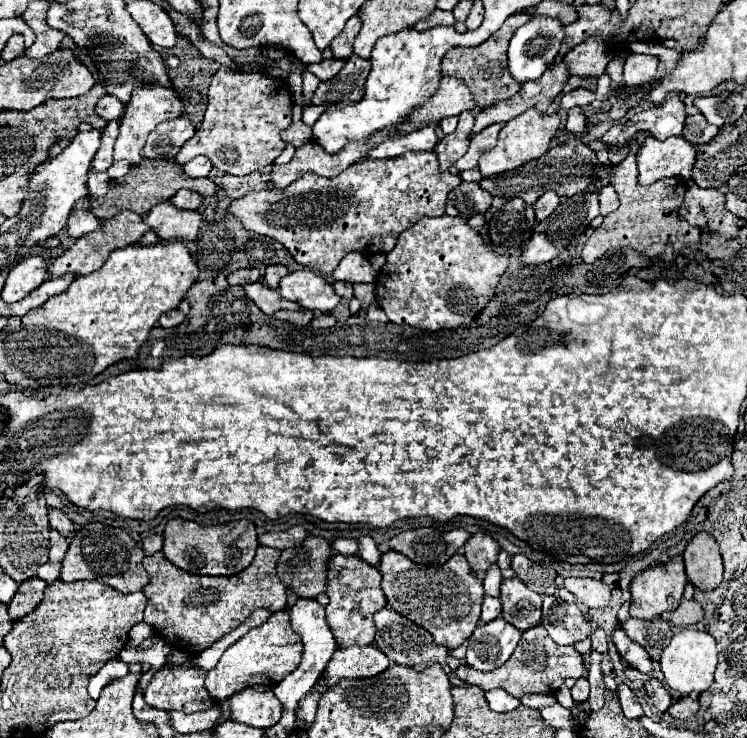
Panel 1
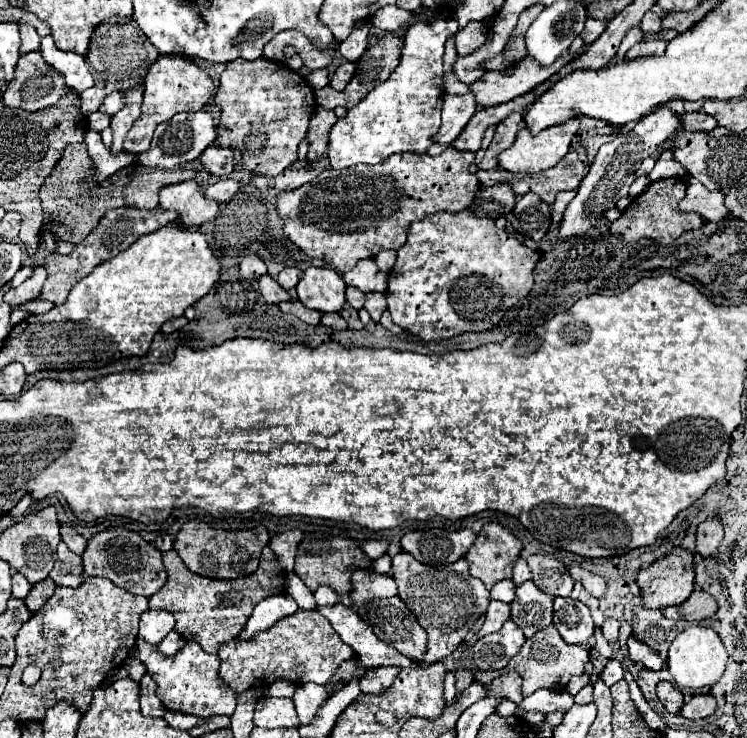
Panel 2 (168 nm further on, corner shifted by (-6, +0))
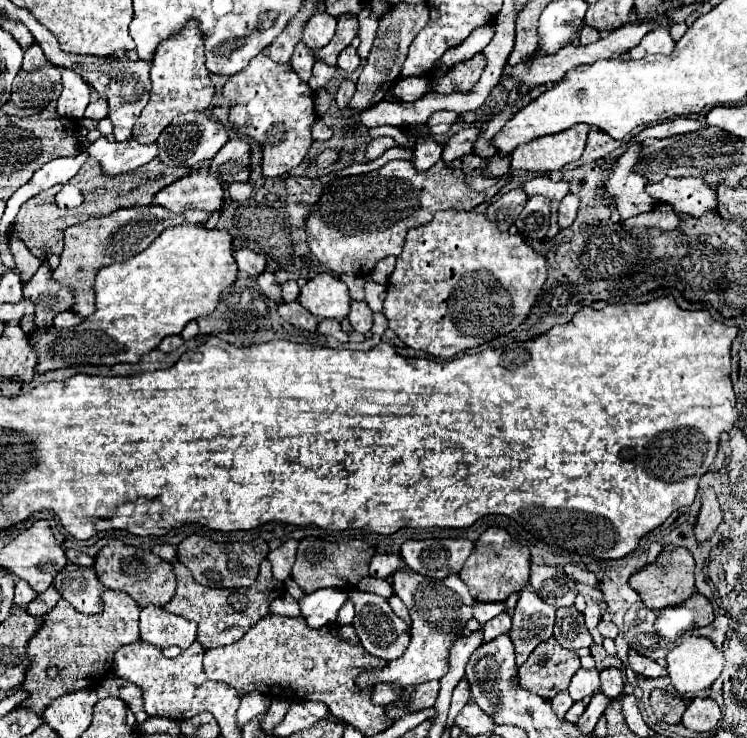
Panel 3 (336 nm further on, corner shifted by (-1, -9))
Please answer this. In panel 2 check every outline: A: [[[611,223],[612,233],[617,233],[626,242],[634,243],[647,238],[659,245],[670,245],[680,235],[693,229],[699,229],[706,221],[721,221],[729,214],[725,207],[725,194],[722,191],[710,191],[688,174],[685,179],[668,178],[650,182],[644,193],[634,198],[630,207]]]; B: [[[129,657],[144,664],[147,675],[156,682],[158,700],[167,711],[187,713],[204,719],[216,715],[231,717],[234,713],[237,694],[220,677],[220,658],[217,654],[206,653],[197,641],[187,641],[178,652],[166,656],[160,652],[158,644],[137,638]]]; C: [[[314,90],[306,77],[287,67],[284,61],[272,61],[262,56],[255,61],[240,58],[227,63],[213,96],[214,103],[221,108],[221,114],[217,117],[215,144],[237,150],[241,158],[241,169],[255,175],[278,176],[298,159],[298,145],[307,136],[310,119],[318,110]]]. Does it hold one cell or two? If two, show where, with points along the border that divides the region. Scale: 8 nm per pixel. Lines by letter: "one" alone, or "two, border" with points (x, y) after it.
A: two, border (684, 179), (685, 193), (679, 201), (678, 207), (686, 212), (697, 212), (705, 219)
B: one
C: one

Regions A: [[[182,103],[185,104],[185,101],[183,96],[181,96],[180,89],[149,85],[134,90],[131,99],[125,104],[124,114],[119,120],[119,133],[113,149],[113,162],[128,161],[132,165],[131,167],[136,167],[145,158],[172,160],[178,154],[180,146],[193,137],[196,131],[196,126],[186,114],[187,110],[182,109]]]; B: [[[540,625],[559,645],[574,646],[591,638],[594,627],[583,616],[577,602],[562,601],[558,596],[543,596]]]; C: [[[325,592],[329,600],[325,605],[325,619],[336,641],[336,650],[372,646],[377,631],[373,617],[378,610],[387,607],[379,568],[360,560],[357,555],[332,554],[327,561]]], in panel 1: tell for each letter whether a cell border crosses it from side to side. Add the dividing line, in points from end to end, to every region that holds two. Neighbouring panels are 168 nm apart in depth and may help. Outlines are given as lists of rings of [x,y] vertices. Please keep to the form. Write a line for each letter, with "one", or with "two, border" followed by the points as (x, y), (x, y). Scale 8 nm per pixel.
A: two, border (185, 113), (160, 122), (147, 135), (142, 150), (142, 154), (145, 157)
B: one
C: one

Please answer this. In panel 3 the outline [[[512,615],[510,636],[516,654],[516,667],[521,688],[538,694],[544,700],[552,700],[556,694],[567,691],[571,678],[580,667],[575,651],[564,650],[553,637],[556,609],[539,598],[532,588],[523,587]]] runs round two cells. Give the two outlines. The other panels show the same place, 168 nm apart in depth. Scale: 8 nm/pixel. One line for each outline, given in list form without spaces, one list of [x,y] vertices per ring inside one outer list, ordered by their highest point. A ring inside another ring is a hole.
[[[523,587],[512,615],[510,636],[516,654],[516,667],[527,661],[540,642],[553,637],[556,609],[539,598],[532,588]]]
[[[555,638],[540,642],[519,668],[521,688],[538,694],[544,700],[552,700],[556,694],[567,691],[571,678],[580,667],[580,658],[575,651],[564,650]]]

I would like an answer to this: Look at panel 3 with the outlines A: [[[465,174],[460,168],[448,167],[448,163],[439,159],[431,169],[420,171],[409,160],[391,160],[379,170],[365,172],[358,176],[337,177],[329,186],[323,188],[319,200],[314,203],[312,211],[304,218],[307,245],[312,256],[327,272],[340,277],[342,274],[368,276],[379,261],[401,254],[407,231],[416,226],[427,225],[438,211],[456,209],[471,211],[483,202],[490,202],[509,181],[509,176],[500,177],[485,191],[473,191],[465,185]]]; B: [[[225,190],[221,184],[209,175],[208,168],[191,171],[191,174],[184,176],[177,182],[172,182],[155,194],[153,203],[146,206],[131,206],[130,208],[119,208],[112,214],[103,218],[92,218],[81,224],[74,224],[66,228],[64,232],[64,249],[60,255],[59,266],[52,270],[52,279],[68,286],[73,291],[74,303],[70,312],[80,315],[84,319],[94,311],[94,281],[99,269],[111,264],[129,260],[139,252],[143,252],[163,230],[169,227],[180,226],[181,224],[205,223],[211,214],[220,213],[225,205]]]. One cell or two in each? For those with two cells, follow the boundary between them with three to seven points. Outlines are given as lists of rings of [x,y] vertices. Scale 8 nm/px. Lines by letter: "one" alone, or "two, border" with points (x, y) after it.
A: one
B: two, border (153, 203), (162, 205), (173, 212), (195, 208), (206, 211), (209, 215)

